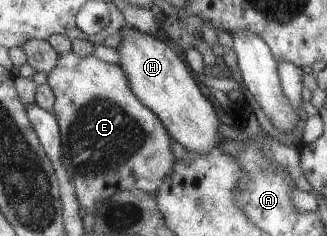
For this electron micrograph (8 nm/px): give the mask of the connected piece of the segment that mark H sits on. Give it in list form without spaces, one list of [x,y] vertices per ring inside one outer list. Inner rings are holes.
[[[125,24],[120,30],[120,43],[116,47],[120,69],[127,75],[127,85],[131,87],[132,94],[151,110],[163,123],[164,130],[183,148],[196,153],[206,153],[214,150],[220,143],[220,137],[216,137],[218,119],[214,117],[216,111],[210,105],[208,99],[198,91],[196,83],[192,81],[190,73],[186,71],[186,65],[176,53],[160,39],[153,37],[151,33],[144,34],[136,27]]]

